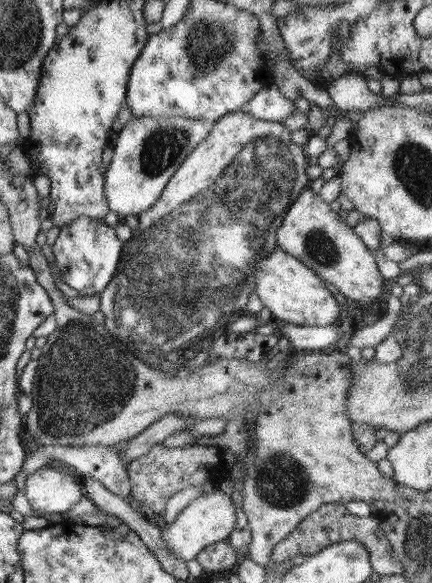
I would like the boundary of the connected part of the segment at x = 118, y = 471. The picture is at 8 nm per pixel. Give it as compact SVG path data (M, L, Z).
M43 445L37 448L33 453L27 454L22 470L31 475L36 469L41 469L47 464L62 463L70 466L78 476L91 476L93 479L100 481L111 493L122 497L124 500L130 500L130 481L127 465L122 460L121 452L123 446L106 446L106 445L92 445L92 446L75 446L67 447L64 445Z

